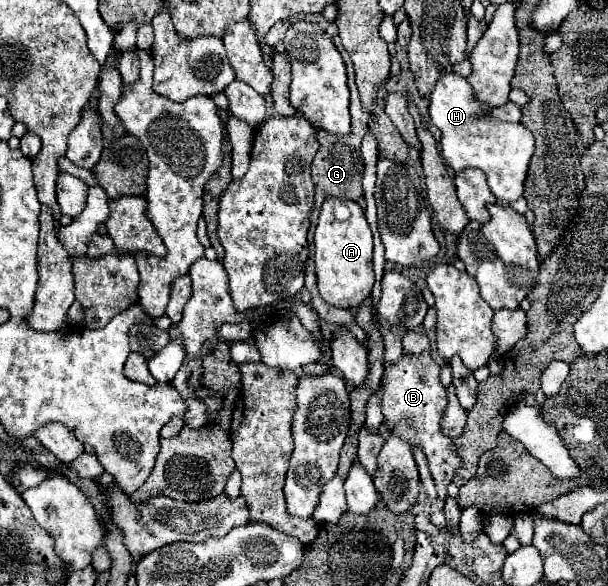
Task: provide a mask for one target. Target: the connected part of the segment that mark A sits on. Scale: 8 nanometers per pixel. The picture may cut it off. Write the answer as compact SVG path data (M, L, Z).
M328 198L322 204L318 226L314 232L316 276L320 296L336 308L360 306L372 292L372 232L360 204L350 200Z

